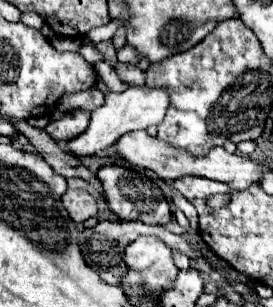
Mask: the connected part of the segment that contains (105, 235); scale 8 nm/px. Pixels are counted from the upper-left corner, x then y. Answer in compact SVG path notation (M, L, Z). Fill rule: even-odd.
M104 220L104 224L98 224L98 226L94 226L94 228L86 228L86 230L80 234L80 250L82 250L82 254L84 254L86 264L88 264L92 270L96 270L96 272L102 276L102 280L106 280L108 284L120 284L122 278L124 278L126 272L128 272L128 266L126 266L126 262L124 262L124 248L140 235L158 236L158 238L173 250L177 250L189 258L203 257L198 250L194 249L192 245L187 242L184 235L171 233L162 226L140 224L140 222L124 222L124 224L114 222L114 224L112 224L112 222L108 222L108 220Z

